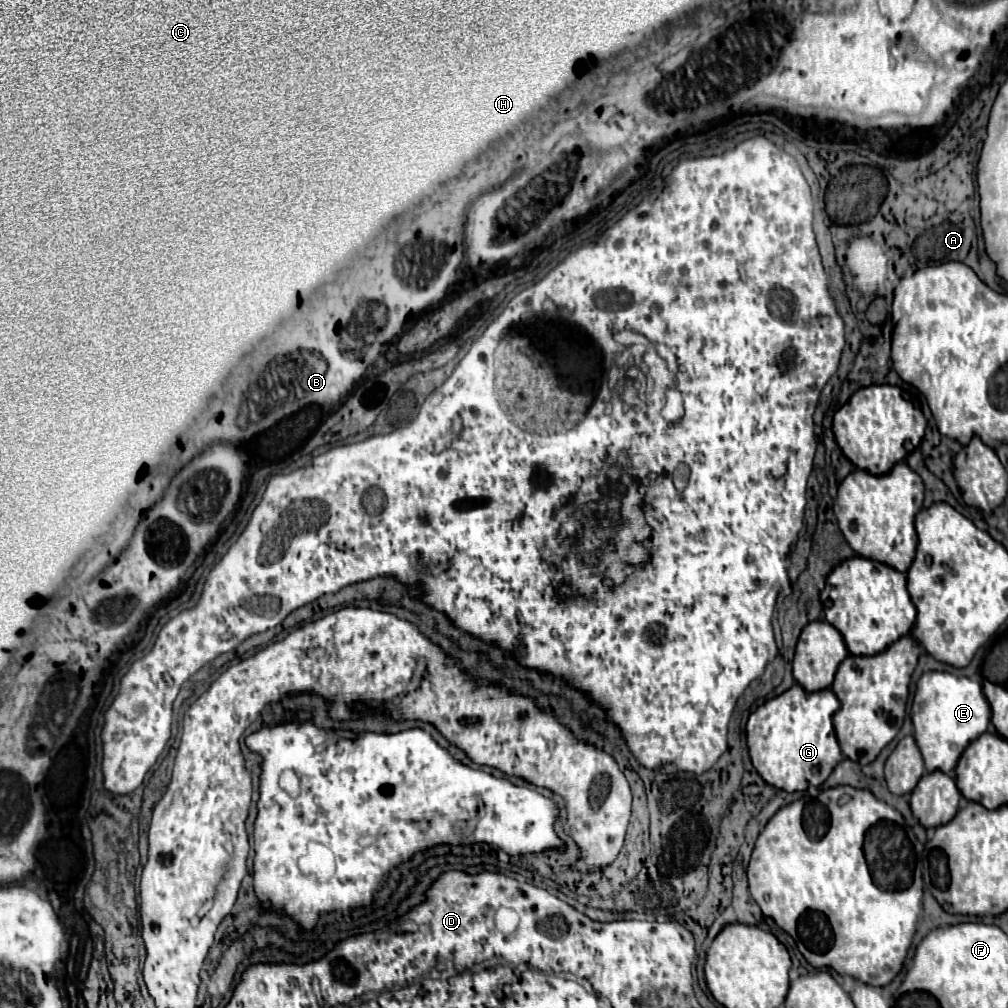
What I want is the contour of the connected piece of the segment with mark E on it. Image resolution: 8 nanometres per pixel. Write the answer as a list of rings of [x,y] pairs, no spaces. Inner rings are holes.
[[[942,671],[924,673],[916,683],[912,701],[912,725],[926,771],[942,771],[946,775],[952,775],[956,761],[966,745],[988,729],[990,715],[990,705],[978,681]]]

